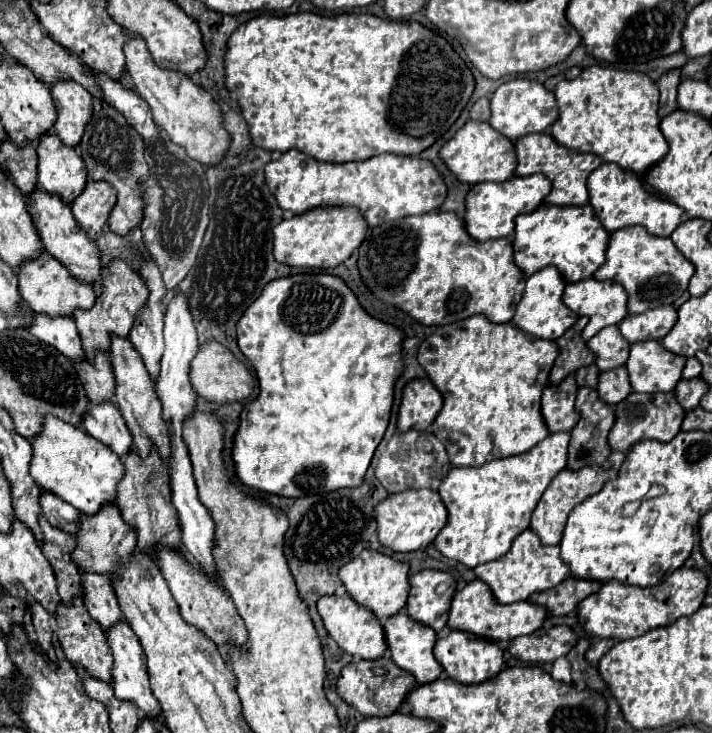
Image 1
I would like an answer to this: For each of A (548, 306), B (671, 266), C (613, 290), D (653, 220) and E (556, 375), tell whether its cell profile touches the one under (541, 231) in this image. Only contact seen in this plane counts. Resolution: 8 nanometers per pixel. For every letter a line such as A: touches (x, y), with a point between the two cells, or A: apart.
A: touches (546, 267)
B: touches (604, 255)
C: touches (579, 280)
D: touches (597, 218)
E: apart

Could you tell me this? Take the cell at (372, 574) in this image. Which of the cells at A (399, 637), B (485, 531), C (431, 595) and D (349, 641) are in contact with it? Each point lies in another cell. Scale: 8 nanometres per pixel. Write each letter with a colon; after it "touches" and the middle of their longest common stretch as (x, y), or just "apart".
A: touches (392, 615)
B: apart
C: touches (407, 592)
D: touches (364, 606)

